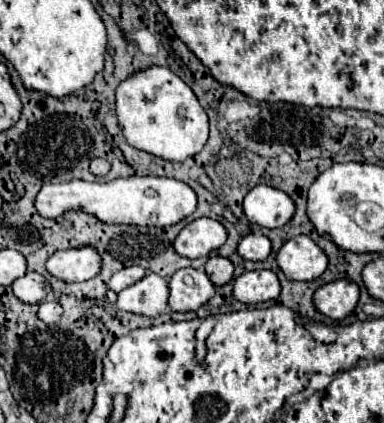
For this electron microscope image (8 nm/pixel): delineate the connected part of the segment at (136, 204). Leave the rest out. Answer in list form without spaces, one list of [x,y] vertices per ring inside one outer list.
[[[130,176],[110,182],[70,180],[62,184],[44,184],[36,194],[34,208],[44,218],[58,218],[68,210],[82,210],[96,216],[104,224],[134,224],[134,226],[172,226],[196,210],[196,192],[174,178]]]

